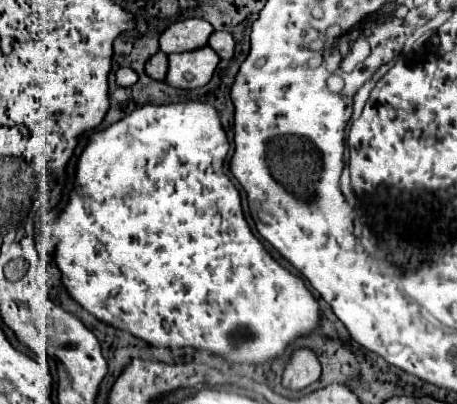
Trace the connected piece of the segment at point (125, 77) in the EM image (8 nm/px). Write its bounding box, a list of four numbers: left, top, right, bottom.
[117,67,137,87]

